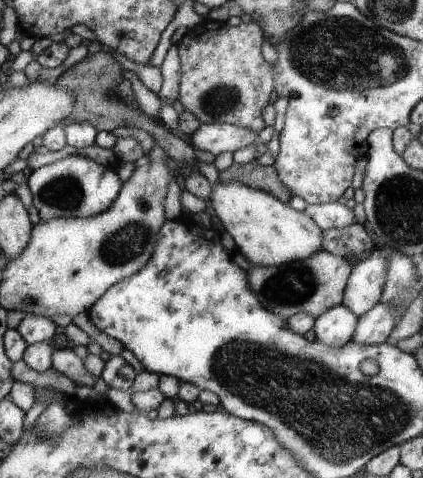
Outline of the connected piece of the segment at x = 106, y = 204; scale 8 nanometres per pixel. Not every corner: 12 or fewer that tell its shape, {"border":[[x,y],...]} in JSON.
{"border":[[69,155],[31,170],[44,221],[109,209],[125,184],[111,166]]}

